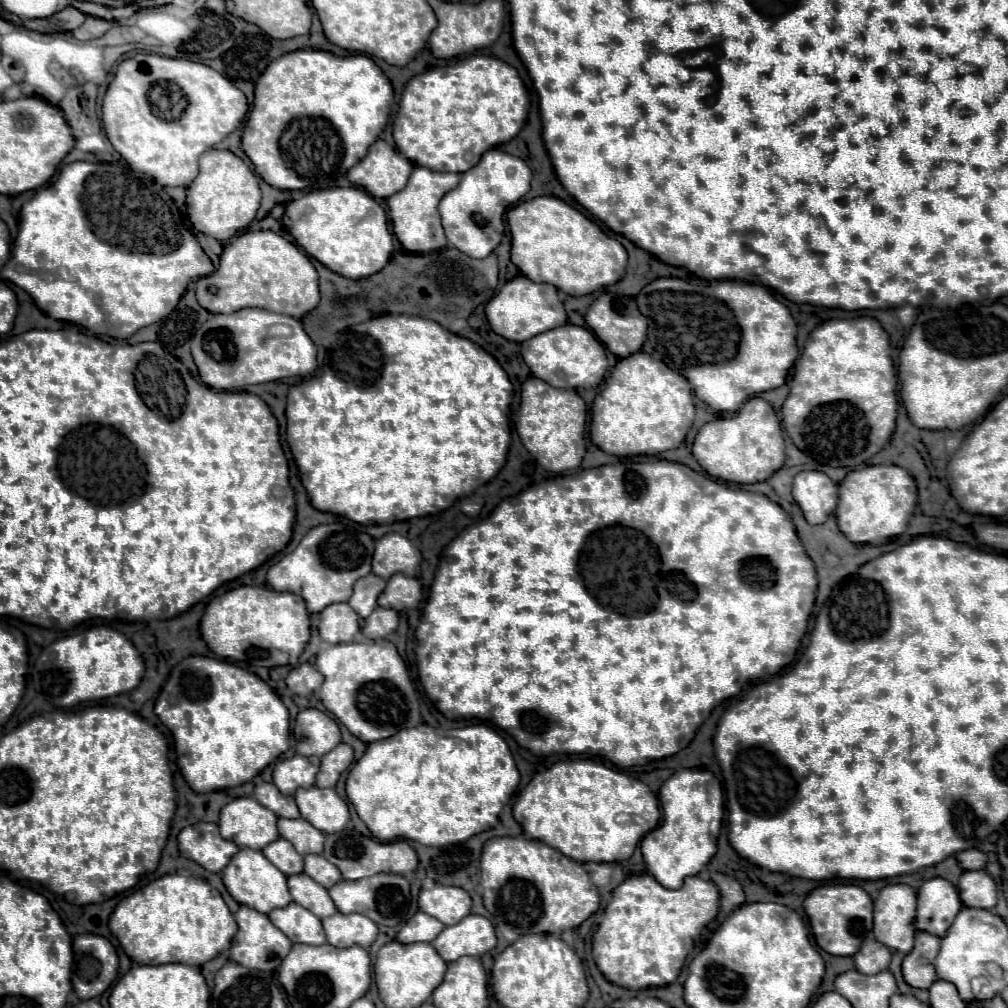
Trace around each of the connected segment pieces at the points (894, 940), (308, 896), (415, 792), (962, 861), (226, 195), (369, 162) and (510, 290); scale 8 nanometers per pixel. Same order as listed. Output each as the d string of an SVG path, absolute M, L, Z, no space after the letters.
M885 886L875 900L875 938L891 950L911 952L915 938L915 904L917 894L911 886Z
M307 874L289 876L287 884L289 884L289 892L293 896L293 902L301 904L309 912L313 912L317 918L333 916L337 912L329 892L321 884L317 884L313 878L309 878Z
M421 724L415 728L404 728L387 740L371 742L361 760L357 760L350 769L345 786L347 798L375 838L415 840L425 846L439 848L465 842L471 836L493 828L499 812L518 789L519 772L507 742L491 726L477 724L443 730Z
M965 850L957 854L957 862L963 870L983 870L987 864L987 856L981 850Z
M207 150L199 158L199 176L187 188L187 214L197 232L225 242L251 224L259 206L259 180L239 156L229 150Z
M377 140L369 148L369 154L347 172L347 178L375 198L389 198L405 188L411 172L411 160L393 150L385 140Z
M523 274L509 280L499 290L499 294L489 300L489 304L485 306L485 316L493 332L513 342L525 342L541 332L567 324L567 312L559 298L559 290L553 284L535 284Z

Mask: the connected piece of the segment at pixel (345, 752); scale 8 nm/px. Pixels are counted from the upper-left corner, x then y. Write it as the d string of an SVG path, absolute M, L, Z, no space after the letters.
M339 744L331 752L327 752L321 758L321 768L317 774L317 786L319 788L333 788L339 780L339 776L349 768L353 762L353 748L349 744Z

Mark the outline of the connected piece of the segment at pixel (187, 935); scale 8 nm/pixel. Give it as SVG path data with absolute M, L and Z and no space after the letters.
M167 874L151 882L149 886L135 890L131 896L125 896L117 904L115 912L111 914L109 928L117 936L125 954L131 960L149 965L179 962L189 966L201 966L213 960L215 956L219 956L223 950L229 950L237 934L237 922L229 912L227 904L223 902L219 890L211 886L205 878L193 878L193 876L181 876L181 874Z

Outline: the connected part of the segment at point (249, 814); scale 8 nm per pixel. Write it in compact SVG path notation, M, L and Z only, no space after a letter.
M235 798L233 802L229 802L227 806L221 808L221 814L219 814L219 830L221 830L221 836L225 840L233 840L239 848L251 848L251 850L261 850L265 848L267 844L271 844L273 840L279 838L279 832L277 832L277 816L261 806L255 798Z

